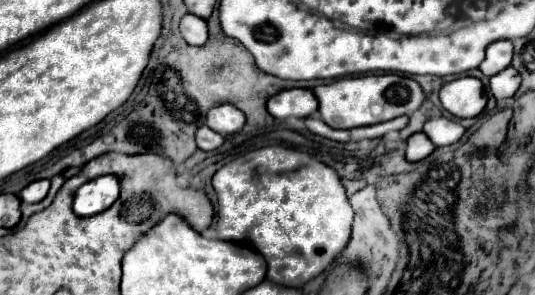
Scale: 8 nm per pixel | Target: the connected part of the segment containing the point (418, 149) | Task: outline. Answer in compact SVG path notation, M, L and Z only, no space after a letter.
M418 132L418 134L412 134L408 138L408 148L406 148L406 158L410 162L418 162L422 158L426 158L436 146L432 144L432 140L424 134L424 132Z

